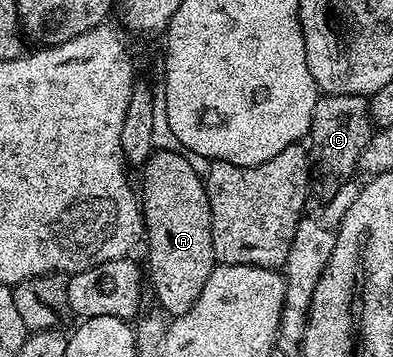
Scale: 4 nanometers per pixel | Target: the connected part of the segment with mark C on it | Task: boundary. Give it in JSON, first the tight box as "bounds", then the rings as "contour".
{"bounds":[309,94,373,197],"contour":[[[320,94],[313,109],[309,132],[309,154],[313,164],[313,179],[319,182],[323,197],[337,193],[345,180],[356,174],[359,158],[373,134],[373,120],[368,100],[361,95]]]}

